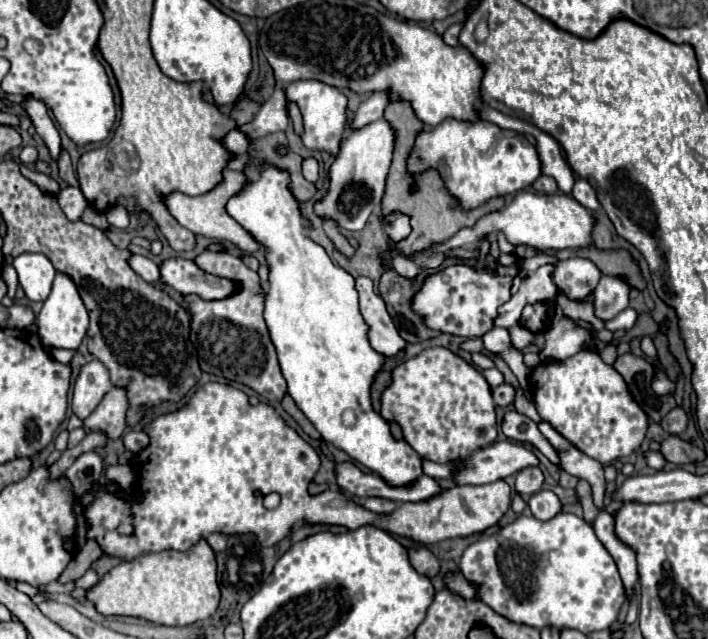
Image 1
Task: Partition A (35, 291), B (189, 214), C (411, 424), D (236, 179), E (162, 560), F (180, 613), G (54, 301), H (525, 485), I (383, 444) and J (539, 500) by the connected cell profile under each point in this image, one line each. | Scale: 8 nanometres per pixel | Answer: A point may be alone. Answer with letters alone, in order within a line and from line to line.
A
B D
C
E F
G
H
I
J

